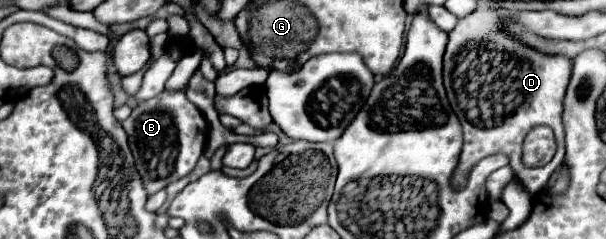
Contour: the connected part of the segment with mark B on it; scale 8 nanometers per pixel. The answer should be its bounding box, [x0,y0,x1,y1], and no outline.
[123,91,207,195]

